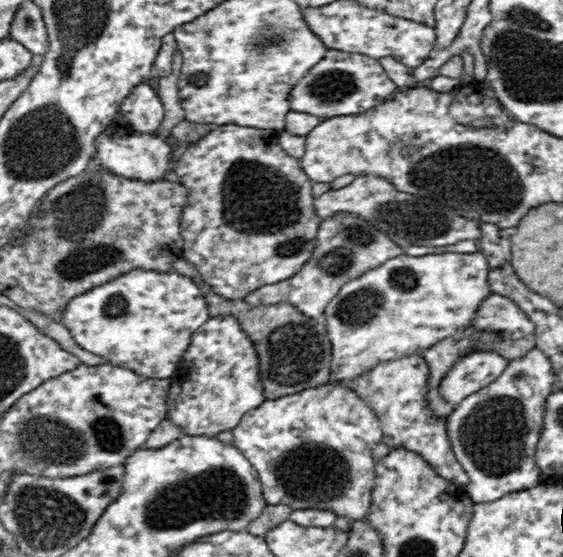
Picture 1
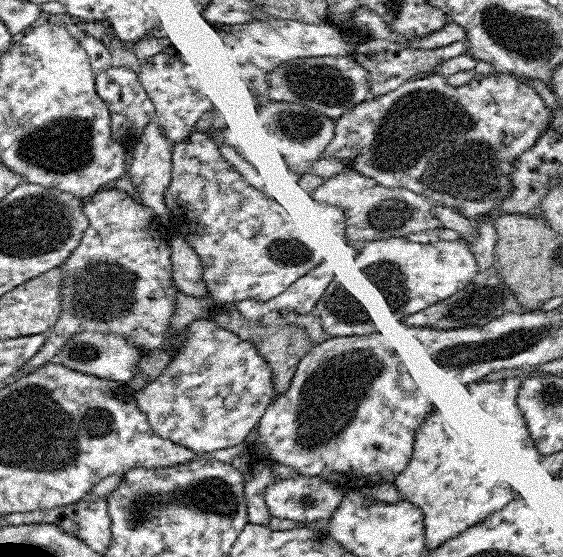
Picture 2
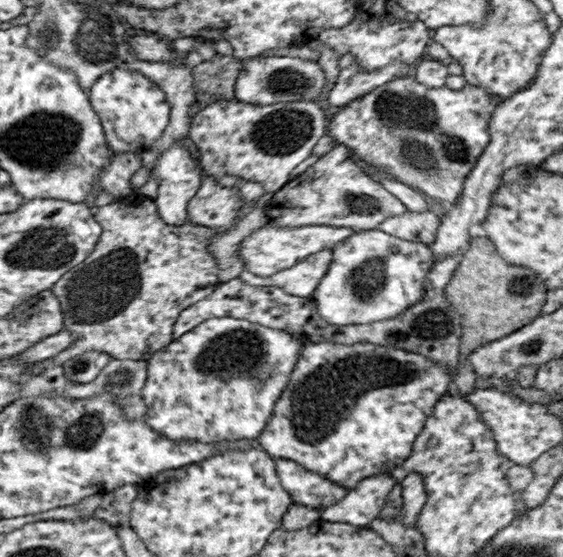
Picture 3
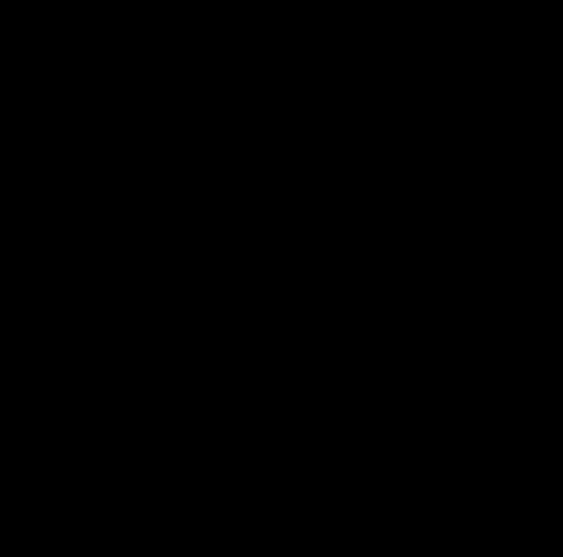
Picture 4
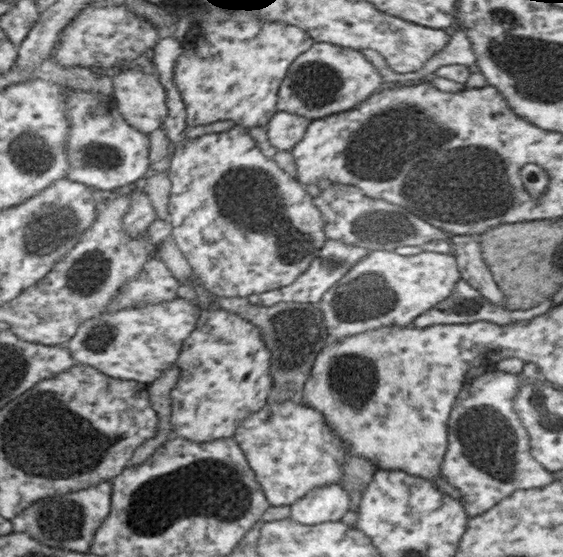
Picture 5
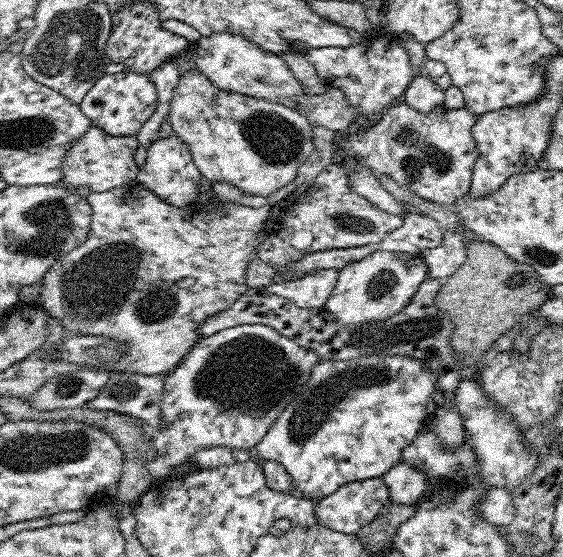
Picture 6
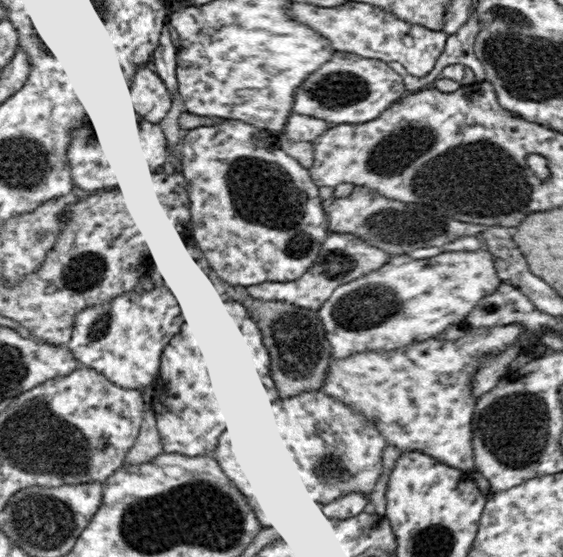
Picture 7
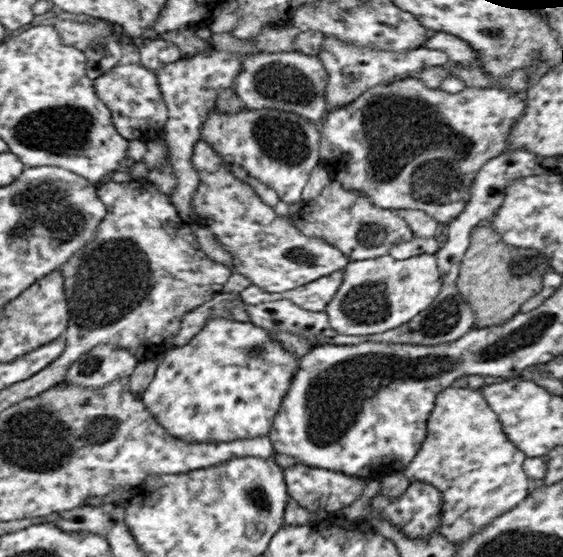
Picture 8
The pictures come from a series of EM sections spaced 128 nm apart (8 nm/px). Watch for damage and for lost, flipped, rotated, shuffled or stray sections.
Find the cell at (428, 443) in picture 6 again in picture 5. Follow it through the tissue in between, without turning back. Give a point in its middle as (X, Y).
(488, 452)

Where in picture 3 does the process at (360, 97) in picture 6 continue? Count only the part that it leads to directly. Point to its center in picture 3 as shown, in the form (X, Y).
(380, 33)

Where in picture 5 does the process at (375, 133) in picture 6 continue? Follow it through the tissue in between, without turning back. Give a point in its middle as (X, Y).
(454, 158)

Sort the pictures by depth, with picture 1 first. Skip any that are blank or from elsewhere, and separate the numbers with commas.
1, 7, 5, 2, 8, 3, 6

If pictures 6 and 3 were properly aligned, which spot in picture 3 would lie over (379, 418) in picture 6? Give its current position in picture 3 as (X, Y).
(385, 416)

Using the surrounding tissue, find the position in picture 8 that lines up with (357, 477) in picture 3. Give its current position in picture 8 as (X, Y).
(358, 477)

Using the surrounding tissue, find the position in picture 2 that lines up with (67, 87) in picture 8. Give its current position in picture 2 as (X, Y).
(64, 91)

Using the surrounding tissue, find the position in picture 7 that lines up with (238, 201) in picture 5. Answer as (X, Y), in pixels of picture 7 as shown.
(250, 191)

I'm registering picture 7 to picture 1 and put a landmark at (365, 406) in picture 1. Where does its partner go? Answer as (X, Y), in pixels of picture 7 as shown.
(377, 402)

